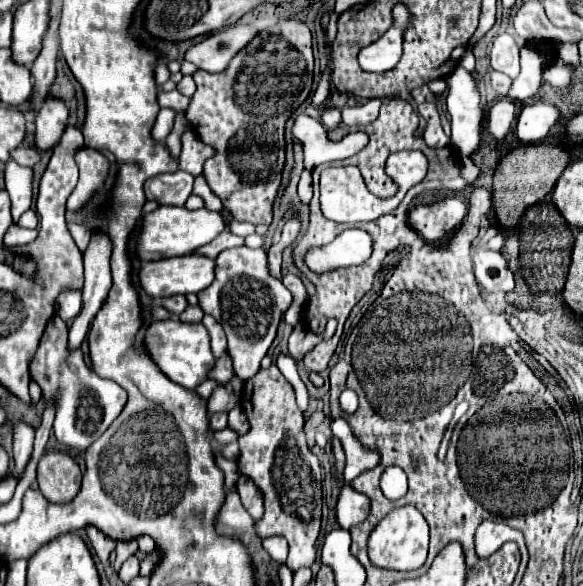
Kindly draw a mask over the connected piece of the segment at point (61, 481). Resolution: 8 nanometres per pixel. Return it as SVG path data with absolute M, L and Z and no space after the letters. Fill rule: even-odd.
M48 451L38 463L38 485L50 503L68 503L80 491L78 463L62 451Z

